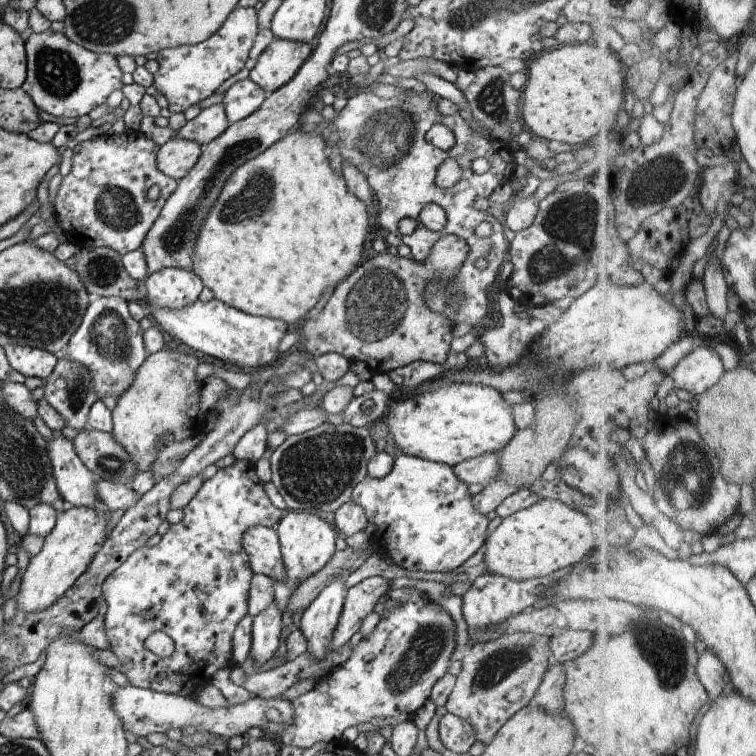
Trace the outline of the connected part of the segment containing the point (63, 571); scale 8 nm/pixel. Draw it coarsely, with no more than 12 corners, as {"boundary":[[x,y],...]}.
{"boundary":[[112,511],[58,512],[21,578],[16,610],[45,611],[110,536]]}

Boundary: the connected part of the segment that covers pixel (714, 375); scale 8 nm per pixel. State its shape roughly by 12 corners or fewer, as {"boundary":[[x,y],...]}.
{"boundary":[[704,347],[674,368],[675,386],[701,396],[723,380],[718,349]]}

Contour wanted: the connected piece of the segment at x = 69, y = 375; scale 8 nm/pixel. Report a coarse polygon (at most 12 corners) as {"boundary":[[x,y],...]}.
{"boundary":[[59,355],[44,398],[66,426],[86,428],[99,398],[88,368]]}

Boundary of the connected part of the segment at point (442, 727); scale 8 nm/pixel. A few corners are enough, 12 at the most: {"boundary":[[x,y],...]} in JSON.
{"boundary":[[446,713],[438,724],[442,744],[466,753],[476,742],[472,725]]}

